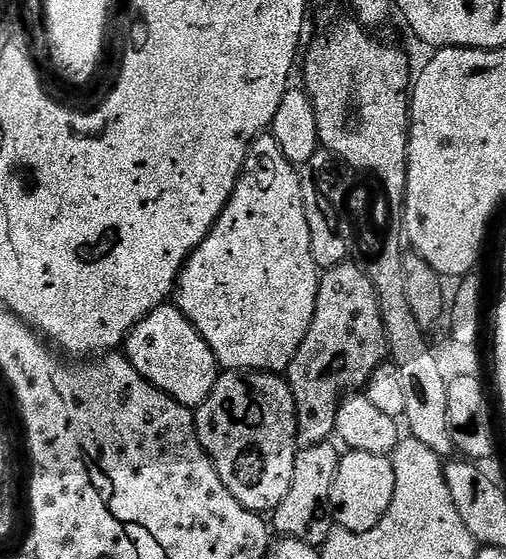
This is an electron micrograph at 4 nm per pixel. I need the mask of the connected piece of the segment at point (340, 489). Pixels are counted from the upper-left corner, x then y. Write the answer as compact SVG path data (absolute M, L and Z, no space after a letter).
M352 449L344 452L339 459L337 475L333 475L331 488L330 516L334 524L341 529L354 533L369 531L381 523L389 503L393 503L395 490L395 472L390 456Z

